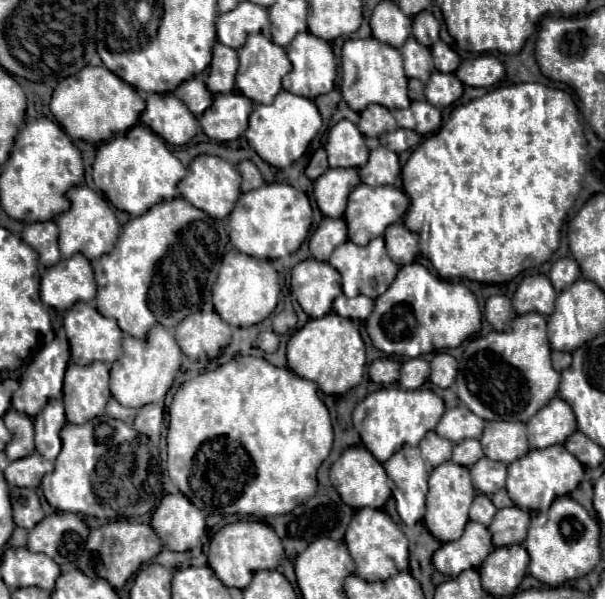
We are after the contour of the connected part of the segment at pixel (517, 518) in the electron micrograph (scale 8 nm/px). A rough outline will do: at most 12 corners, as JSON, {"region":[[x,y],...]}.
{"region":[[518,506],[496,512],[494,546],[522,544],[530,514]]}

